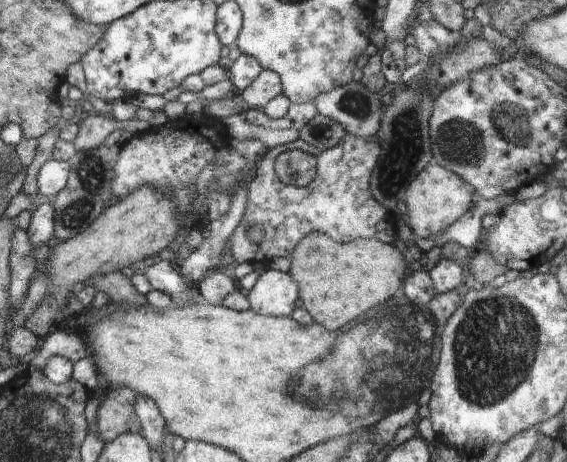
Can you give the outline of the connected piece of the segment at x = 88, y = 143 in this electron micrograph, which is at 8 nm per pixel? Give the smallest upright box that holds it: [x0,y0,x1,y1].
[72,113,118,152]

